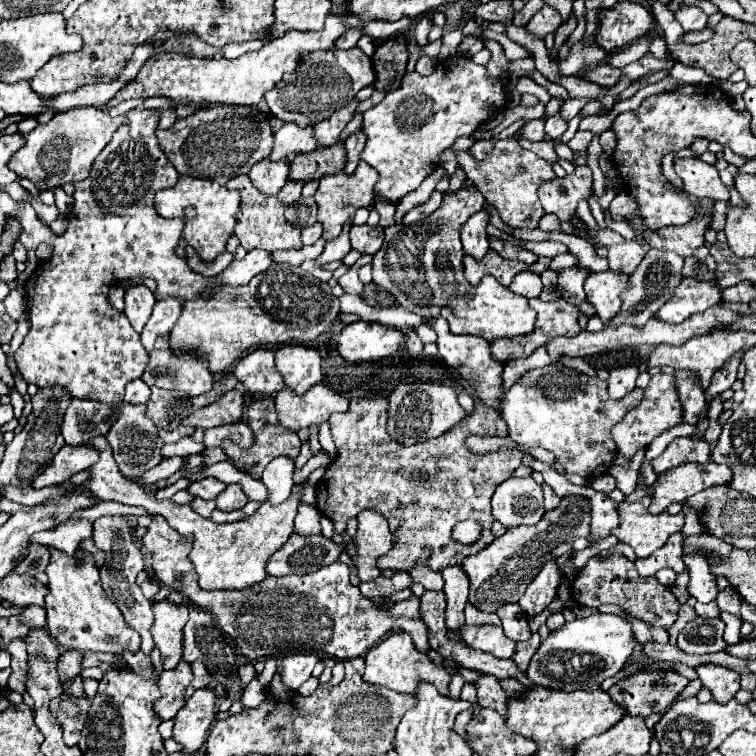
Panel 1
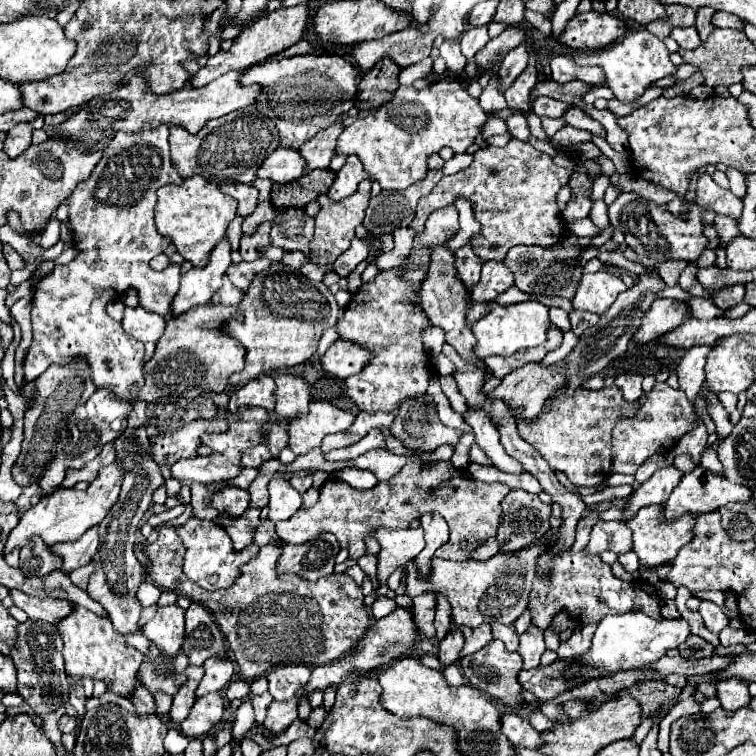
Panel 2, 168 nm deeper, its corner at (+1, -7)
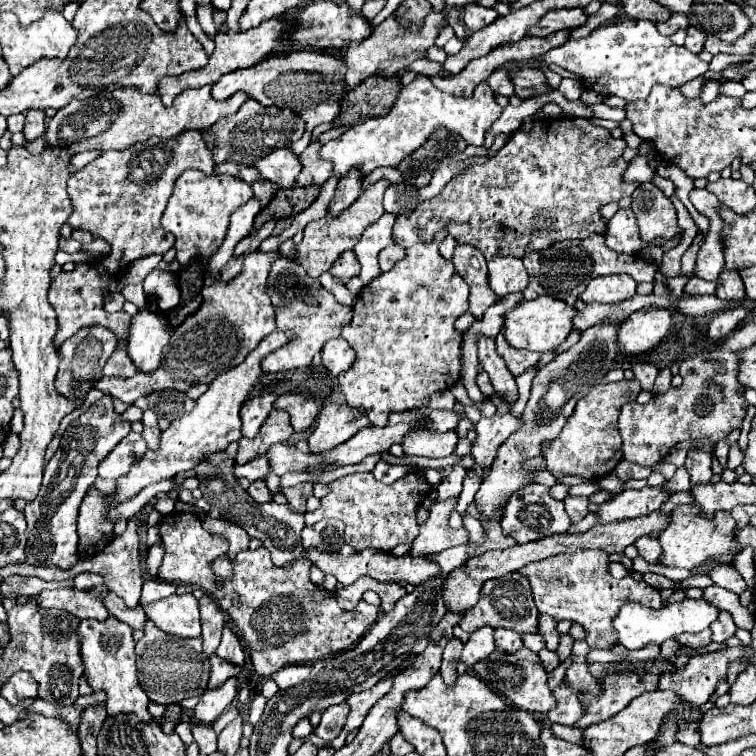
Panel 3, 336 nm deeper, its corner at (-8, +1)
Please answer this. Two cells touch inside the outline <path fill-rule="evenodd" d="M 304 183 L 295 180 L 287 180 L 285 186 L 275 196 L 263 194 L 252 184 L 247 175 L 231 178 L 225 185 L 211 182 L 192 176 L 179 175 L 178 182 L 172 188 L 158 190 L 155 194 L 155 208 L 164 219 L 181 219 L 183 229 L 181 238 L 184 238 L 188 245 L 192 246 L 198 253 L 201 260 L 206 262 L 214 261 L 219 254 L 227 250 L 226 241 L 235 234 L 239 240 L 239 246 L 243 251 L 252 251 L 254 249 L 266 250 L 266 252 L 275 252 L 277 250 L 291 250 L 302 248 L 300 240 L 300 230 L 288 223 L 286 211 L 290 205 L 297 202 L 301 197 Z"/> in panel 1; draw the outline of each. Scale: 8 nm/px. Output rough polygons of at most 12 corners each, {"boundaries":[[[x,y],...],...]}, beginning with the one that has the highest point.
{"boundaries":[[[179,175],[156,192],[164,219],[201,260],[227,250],[240,200],[225,185]],[[247,175],[225,186],[240,193],[233,234],[243,251],[302,248],[286,211],[304,183],[275,196]]]}

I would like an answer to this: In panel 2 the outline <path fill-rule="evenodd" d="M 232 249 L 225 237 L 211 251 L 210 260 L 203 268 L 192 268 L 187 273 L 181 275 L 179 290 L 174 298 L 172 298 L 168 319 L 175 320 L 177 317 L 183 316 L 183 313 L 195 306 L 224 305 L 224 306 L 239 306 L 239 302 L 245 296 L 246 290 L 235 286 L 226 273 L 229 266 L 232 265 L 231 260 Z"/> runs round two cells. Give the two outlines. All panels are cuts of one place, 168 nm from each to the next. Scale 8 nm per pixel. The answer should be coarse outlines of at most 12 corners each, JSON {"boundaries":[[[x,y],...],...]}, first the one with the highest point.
{"boundaries":[[[225,237],[203,268],[181,275],[168,319],[209,303],[232,265]],[[222,276],[209,306],[239,306],[246,290],[235,286],[230,276]]]}

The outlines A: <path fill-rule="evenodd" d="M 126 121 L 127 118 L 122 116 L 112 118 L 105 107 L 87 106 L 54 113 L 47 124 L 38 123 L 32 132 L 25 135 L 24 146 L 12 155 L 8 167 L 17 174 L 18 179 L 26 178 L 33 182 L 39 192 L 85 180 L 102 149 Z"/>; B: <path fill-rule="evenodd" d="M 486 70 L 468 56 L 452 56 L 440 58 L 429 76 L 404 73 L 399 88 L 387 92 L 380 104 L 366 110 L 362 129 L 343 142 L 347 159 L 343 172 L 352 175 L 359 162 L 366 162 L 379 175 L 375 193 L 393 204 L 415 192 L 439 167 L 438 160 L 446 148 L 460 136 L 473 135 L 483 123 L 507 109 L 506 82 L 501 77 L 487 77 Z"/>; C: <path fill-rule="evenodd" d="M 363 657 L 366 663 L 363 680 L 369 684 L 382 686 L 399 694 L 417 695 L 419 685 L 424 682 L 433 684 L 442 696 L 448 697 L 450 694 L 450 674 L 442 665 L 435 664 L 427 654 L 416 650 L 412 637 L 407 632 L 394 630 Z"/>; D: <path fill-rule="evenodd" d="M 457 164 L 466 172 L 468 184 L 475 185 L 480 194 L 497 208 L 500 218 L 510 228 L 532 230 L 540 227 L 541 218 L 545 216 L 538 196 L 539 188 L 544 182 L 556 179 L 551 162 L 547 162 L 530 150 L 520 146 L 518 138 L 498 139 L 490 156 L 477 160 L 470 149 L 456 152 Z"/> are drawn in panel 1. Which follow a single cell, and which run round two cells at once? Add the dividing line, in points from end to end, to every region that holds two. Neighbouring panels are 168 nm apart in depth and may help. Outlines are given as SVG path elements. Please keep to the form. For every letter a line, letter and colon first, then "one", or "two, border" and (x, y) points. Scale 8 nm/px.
A: one
B: two, border (361, 130), (365, 136), (364, 146), (359, 153), (361, 160)
C: one
D: one

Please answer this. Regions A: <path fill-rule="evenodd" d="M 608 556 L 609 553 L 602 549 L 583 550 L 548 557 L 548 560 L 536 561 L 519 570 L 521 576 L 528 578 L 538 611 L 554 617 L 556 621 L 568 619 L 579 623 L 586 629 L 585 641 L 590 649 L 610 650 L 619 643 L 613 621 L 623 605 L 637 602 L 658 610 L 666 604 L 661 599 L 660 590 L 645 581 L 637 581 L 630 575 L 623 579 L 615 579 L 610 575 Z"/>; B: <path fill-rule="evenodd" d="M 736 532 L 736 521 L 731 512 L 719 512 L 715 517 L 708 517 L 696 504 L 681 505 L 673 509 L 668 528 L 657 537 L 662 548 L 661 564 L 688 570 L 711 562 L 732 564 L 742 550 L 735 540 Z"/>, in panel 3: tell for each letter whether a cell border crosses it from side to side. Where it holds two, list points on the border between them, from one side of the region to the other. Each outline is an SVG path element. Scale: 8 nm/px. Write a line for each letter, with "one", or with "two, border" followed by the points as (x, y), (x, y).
A: one
B: one

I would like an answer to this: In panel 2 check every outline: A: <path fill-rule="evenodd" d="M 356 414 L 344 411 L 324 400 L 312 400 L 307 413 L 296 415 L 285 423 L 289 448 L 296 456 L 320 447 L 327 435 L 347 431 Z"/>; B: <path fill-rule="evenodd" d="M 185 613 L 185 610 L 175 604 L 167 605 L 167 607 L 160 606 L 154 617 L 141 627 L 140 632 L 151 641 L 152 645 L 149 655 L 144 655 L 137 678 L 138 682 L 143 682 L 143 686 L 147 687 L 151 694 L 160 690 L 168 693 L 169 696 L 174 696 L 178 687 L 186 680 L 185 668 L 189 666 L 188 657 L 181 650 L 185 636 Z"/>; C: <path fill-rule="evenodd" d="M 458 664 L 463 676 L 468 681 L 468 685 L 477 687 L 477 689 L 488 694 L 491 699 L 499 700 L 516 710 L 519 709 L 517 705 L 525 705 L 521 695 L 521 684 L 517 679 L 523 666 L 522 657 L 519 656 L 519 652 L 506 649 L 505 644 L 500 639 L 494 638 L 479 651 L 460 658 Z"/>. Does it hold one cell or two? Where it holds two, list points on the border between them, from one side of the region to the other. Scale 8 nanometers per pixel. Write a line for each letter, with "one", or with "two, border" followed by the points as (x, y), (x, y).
A: one
B: two, border (152, 644), (173, 657), (180, 649)
C: one

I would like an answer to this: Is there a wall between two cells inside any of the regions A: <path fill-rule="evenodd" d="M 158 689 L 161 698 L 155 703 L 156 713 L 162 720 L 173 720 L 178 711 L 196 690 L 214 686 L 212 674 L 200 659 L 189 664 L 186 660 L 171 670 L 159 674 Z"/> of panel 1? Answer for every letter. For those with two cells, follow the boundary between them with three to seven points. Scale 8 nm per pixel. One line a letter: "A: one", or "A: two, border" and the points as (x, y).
A: two, border (191, 664), (192, 678), (185, 689), (184, 697), (186, 699)

